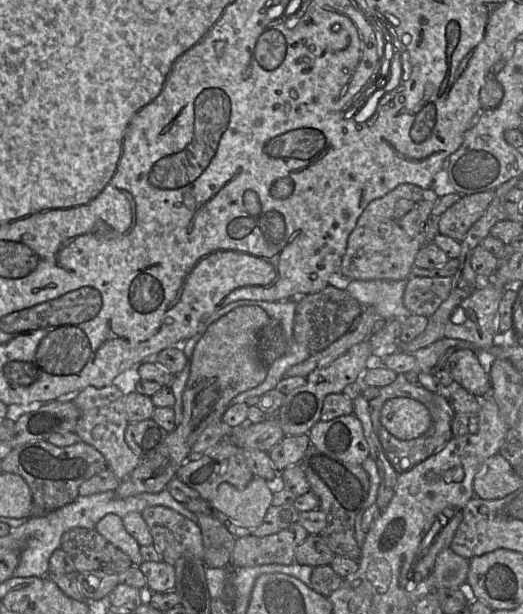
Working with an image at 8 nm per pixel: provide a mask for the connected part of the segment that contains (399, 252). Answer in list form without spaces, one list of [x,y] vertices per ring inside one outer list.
[[[400,184],[384,196],[372,200],[349,235],[340,274],[346,280],[406,280],[411,275],[417,252],[426,245],[427,223],[439,196],[431,188]]]

